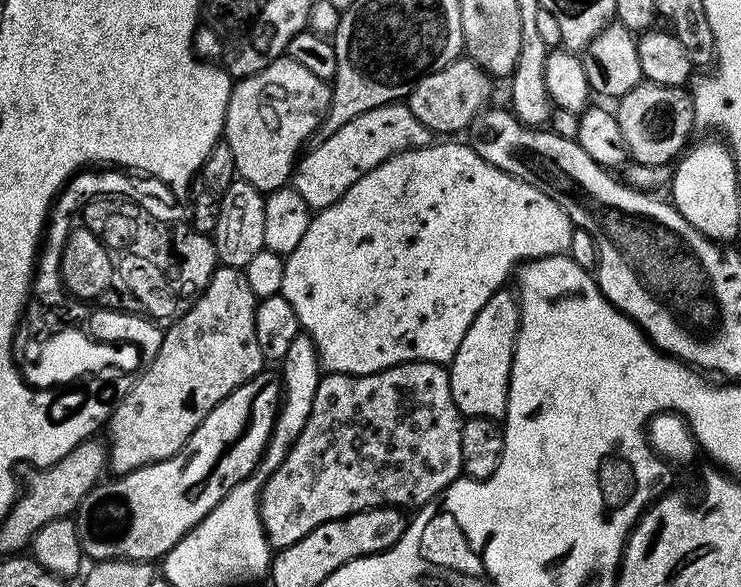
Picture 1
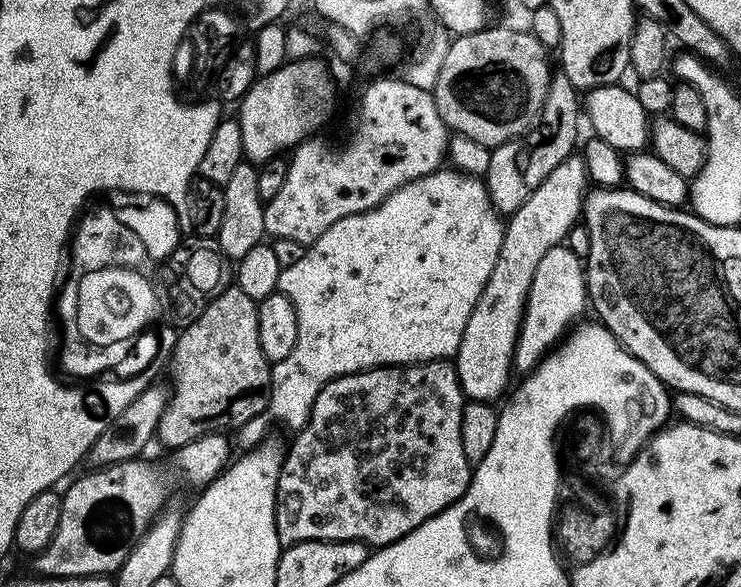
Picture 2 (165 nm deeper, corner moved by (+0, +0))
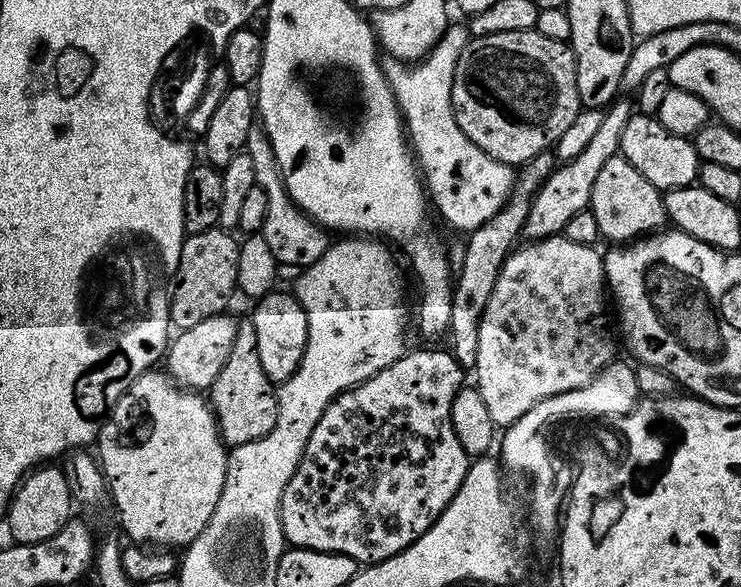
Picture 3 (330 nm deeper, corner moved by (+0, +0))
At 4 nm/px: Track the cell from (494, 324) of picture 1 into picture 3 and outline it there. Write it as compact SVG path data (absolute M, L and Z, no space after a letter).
M614 99L611 104L607 105L606 111L601 118L601 125L598 127L598 130L591 135L590 142L586 144L586 148L573 160L565 160L559 166L553 167L552 172L544 179L544 183L536 189L532 197L532 203L528 205L528 215L524 217L523 235L525 237L528 236L527 239L529 241L544 240L548 236L561 235L566 226L566 222L570 222L570 218L574 218L574 214L585 211L585 209L591 205L594 178L598 178L598 170L602 170L602 166L606 166L606 162L610 162L610 158L619 153L622 130L626 126L626 122L633 115L634 104L631 99Z

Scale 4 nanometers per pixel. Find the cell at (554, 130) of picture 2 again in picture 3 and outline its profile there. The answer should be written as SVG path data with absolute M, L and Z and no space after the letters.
M551 151L542 152L529 160L523 169L522 178L515 181L510 193L512 212L503 210L494 214L484 225L467 233L468 245L464 248L464 257L460 260L460 277L457 275L452 290L452 305L450 306L450 322L448 323L447 339L452 339L450 351L452 357L465 370L475 369L478 358L478 326L482 314L486 310L486 302L490 302L490 294L494 290L494 282L504 265L508 253L517 247L524 230L524 217L528 215L528 205L537 188L544 183L544 179L552 172L554 156Z

